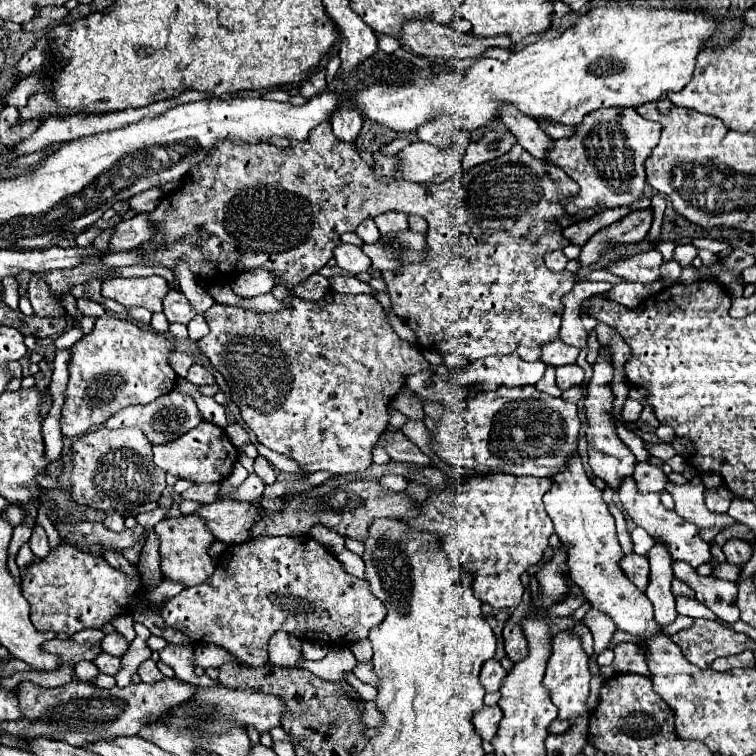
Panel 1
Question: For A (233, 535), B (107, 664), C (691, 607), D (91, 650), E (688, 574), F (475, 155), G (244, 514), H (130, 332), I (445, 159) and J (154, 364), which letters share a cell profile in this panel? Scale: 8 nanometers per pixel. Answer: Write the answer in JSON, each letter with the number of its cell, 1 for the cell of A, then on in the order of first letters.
{"A":1,"B":2,"C":3,"D":4,"E":5,"F":6,"G":1,"H":7,"I":8,"J":7}

